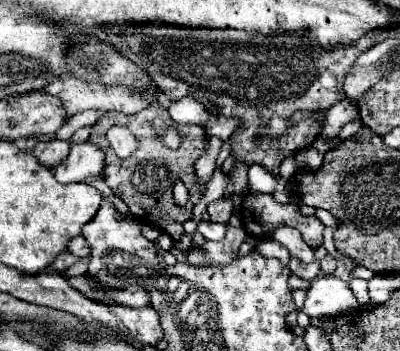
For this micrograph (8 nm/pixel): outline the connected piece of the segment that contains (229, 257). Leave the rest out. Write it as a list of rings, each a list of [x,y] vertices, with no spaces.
[[[230,228],[228,234],[219,242],[206,241],[204,248],[192,248],[188,254],[188,262],[194,266],[212,266],[212,264],[228,264],[238,256],[240,244],[246,240],[246,230]]]

